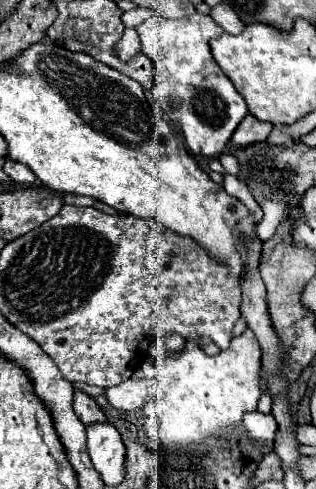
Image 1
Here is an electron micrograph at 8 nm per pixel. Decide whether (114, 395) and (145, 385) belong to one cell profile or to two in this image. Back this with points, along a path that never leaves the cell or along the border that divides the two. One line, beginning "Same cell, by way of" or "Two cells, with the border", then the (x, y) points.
Same cell, by way of (130, 396)

